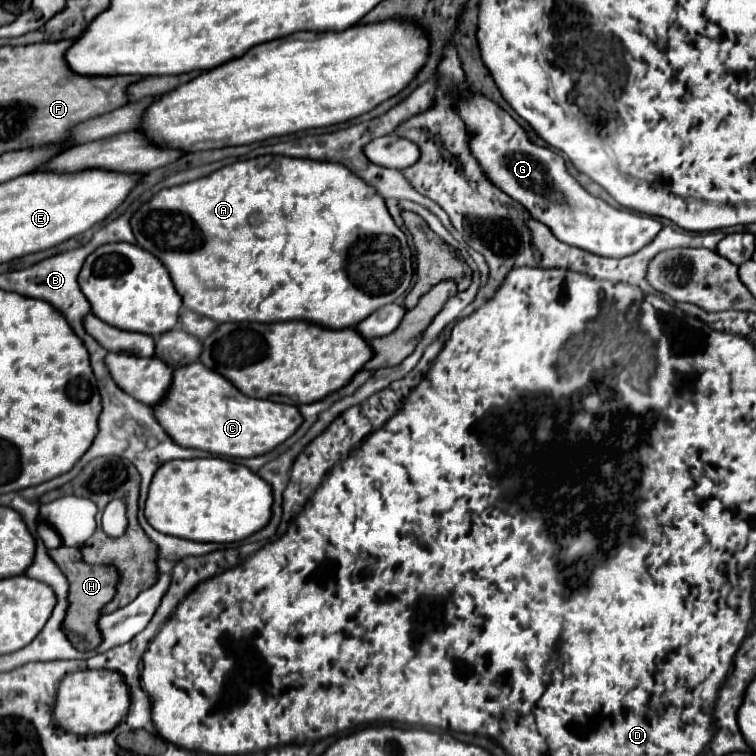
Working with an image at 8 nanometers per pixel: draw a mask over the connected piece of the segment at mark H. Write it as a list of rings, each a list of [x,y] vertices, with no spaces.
[[[60,546],[56,550],[50,550],[50,558],[56,562],[56,566],[66,574],[68,582],[70,582],[70,592],[68,592],[68,602],[70,608],[66,612],[66,620],[62,624],[62,630],[66,632],[66,636],[70,638],[70,642],[82,650],[94,650],[100,644],[100,630],[98,630],[98,618],[102,614],[102,608],[114,598],[116,594],[116,586],[120,582],[120,574],[114,566],[92,566],[86,564],[82,558],[82,552],[78,548],[68,548],[68,546]]]

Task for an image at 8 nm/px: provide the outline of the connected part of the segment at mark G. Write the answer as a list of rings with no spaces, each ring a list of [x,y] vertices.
[[[462,98],[456,106],[466,124],[466,130],[472,134],[470,150],[490,182],[494,182],[510,198],[524,204],[528,212],[536,220],[544,222],[562,242],[598,256],[622,258],[644,248],[662,230],[662,224],[650,216],[614,208],[602,198],[588,194],[568,174],[562,156],[544,146],[532,144],[526,138],[522,126],[488,98]]]

